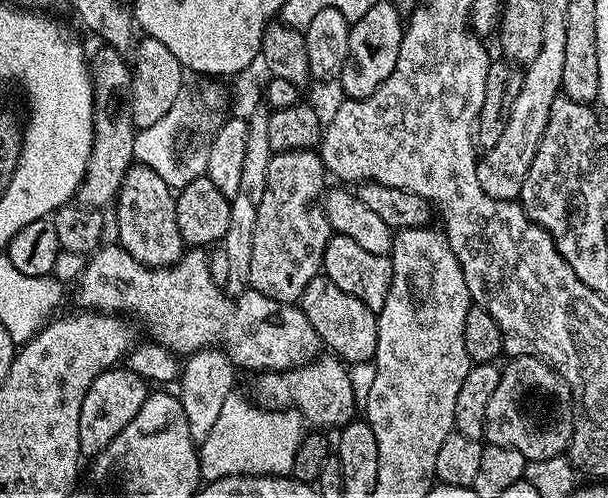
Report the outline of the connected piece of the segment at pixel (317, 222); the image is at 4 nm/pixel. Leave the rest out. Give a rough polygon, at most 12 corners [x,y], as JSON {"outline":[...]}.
{"outline":[[279,150],[252,232],[250,286],[297,303],[332,237],[328,171]]}

